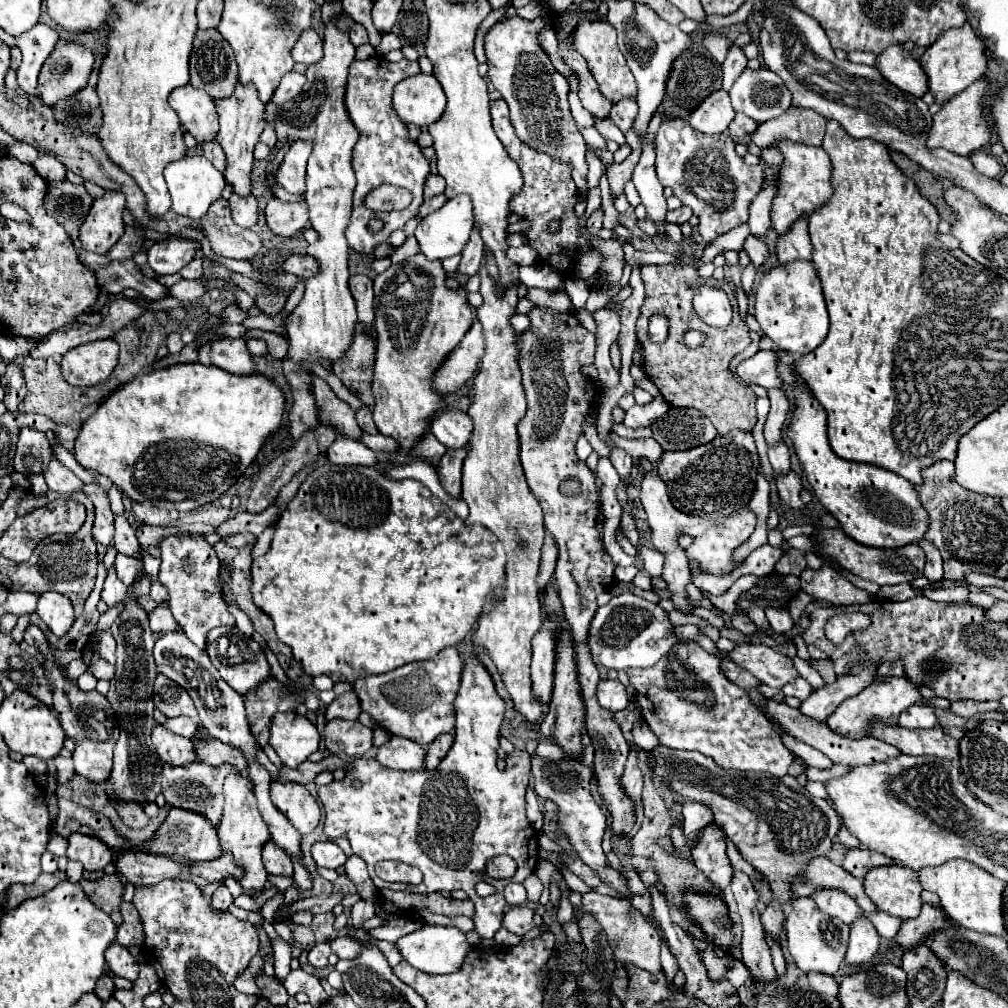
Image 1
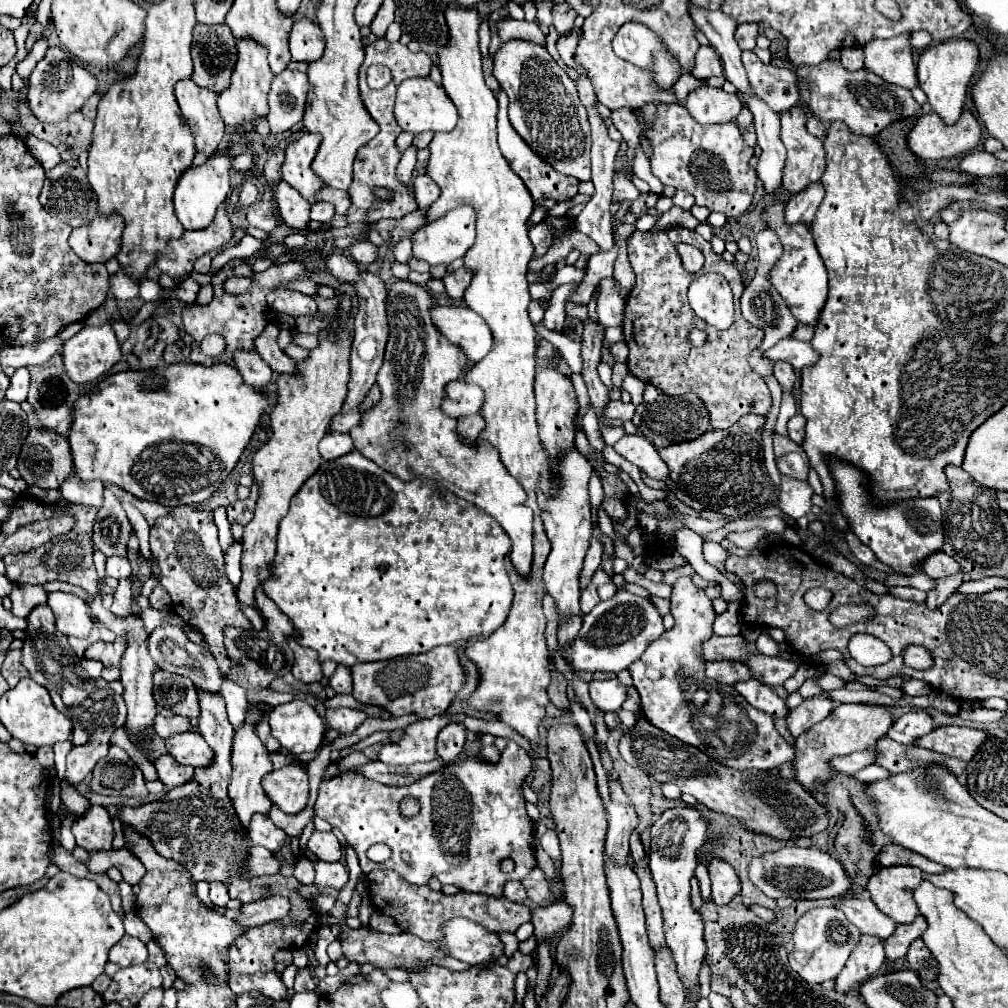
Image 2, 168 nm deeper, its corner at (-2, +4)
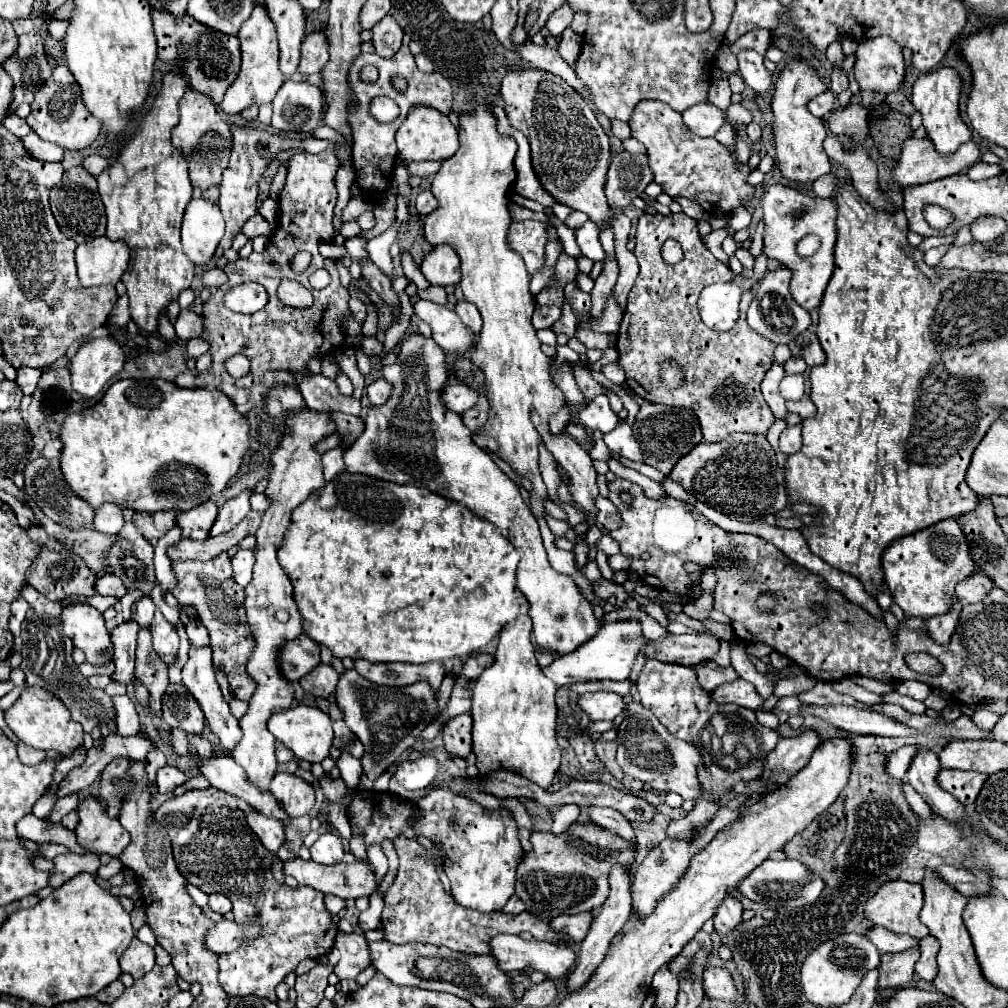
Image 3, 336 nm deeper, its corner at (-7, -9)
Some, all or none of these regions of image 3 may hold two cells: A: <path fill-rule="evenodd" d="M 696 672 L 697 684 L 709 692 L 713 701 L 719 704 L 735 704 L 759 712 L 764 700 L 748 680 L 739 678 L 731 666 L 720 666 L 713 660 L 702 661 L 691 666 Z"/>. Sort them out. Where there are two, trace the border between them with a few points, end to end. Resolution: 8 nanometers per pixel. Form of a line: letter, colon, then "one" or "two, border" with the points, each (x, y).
A: two, border (738, 678), (729, 682), (723, 682), (709, 692)

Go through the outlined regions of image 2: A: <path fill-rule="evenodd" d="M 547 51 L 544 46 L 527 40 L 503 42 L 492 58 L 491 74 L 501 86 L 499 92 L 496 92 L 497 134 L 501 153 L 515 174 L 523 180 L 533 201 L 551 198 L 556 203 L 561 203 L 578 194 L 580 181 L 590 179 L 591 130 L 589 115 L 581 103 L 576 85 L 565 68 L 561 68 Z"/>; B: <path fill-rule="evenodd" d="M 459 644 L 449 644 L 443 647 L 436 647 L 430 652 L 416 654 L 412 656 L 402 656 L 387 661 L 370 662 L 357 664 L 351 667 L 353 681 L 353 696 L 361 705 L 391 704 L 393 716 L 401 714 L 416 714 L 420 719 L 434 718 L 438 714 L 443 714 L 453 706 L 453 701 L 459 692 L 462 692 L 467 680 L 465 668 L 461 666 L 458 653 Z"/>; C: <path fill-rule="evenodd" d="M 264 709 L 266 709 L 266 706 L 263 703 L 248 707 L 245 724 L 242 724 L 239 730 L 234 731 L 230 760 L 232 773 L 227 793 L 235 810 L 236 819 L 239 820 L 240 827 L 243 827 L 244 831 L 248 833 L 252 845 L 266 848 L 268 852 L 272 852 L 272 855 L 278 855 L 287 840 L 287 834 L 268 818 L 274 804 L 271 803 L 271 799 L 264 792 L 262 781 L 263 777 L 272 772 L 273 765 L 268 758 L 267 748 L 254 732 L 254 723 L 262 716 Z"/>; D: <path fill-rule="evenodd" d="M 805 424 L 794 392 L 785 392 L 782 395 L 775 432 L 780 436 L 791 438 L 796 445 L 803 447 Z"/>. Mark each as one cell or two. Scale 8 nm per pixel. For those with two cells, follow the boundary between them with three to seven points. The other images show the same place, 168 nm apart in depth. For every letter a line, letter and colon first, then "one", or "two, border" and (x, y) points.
A: two, border (502, 88), (508, 100), (507, 119), (513, 130), (558, 171), (580, 180)
B: one
C: two, border (267, 817), (255, 814), (250, 819), (247, 831)
D: two, border (798, 409), (786, 423), (788, 436)

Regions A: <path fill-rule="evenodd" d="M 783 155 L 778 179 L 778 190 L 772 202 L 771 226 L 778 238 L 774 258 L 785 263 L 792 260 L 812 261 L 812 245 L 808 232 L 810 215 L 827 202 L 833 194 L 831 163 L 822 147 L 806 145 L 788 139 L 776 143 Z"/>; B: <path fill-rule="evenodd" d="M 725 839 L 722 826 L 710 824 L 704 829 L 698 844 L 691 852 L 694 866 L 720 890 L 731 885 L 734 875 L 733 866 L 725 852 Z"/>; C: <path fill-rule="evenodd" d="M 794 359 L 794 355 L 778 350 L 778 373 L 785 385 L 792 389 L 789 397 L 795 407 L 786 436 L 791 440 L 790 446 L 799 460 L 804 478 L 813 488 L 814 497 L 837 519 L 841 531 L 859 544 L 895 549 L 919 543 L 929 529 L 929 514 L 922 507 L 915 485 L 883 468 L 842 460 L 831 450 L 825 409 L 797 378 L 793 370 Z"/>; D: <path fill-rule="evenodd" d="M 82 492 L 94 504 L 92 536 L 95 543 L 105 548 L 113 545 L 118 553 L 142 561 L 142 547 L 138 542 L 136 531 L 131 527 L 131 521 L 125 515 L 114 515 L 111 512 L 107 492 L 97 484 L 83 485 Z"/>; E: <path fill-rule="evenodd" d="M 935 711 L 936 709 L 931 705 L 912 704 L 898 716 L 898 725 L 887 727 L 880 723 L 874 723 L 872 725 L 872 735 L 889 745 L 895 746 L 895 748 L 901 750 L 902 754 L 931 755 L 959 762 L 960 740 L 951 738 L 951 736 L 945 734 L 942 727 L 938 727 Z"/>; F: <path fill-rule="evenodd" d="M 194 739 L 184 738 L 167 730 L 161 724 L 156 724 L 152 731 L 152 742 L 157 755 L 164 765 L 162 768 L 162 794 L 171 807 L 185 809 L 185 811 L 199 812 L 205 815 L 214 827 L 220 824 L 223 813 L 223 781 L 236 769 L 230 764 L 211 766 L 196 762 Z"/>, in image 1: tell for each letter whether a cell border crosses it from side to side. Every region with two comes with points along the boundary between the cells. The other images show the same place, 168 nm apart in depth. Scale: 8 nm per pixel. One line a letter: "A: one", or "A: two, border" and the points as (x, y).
A: two, border (809, 217), (802, 215), (783, 234), (778, 235)
B: one
C: one
D: two, border (114, 515), (113, 530), (112, 544)
E: two, border (897, 725), (908, 729), (937, 727)
F: two, border (195, 762), (192, 761), (180, 765), (164, 763)

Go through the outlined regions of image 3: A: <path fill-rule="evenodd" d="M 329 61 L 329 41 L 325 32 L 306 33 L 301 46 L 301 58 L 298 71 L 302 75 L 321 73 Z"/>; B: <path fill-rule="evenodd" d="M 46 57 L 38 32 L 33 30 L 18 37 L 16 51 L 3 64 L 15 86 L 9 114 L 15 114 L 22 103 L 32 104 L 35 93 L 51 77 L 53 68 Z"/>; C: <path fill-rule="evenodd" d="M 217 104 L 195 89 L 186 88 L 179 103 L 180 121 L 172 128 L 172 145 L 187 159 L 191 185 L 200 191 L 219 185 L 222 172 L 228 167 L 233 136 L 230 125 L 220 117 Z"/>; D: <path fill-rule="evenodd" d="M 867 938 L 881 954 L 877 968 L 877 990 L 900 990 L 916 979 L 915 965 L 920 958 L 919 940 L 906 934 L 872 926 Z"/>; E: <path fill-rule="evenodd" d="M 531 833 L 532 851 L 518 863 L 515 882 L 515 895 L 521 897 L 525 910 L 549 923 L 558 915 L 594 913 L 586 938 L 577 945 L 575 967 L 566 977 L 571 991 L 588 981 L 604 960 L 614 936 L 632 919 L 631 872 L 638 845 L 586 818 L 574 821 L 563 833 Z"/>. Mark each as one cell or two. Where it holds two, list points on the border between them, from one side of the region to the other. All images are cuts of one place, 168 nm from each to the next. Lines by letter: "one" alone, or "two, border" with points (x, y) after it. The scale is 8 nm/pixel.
A: one
B: one
C: one
D: two, border (918, 948), (899, 952), (881, 954)
E: two, border (630, 873), (618, 865), (609, 872), (609, 892), (595, 913)

